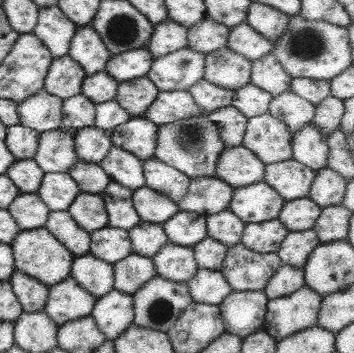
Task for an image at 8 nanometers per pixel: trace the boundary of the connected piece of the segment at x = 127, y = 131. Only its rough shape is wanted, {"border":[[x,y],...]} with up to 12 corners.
{"border":[[130,117],[110,134],[112,146],[143,162],[153,158],[158,126]]}

